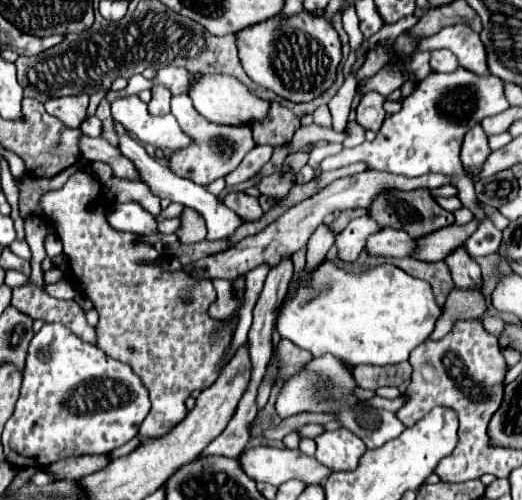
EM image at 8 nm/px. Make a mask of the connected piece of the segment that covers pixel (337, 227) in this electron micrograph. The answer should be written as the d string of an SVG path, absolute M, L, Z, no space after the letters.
M361 208L345 210L340 213L340 215L335 219L333 223L329 225L329 227L331 230L333 230L333 232L335 232L335 234L339 234L347 227L351 220L361 216Z

